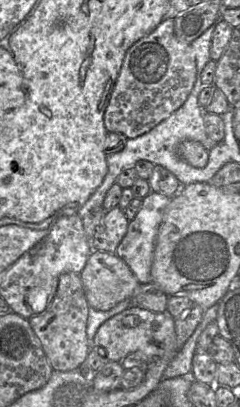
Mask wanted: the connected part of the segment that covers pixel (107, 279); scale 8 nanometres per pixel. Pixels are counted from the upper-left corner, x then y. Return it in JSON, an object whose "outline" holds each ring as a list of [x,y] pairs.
{"outline":[[[92,251],[79,276],[89,307],[98,311],[131,300],[139,285],[121,258],[104,251]]]}

